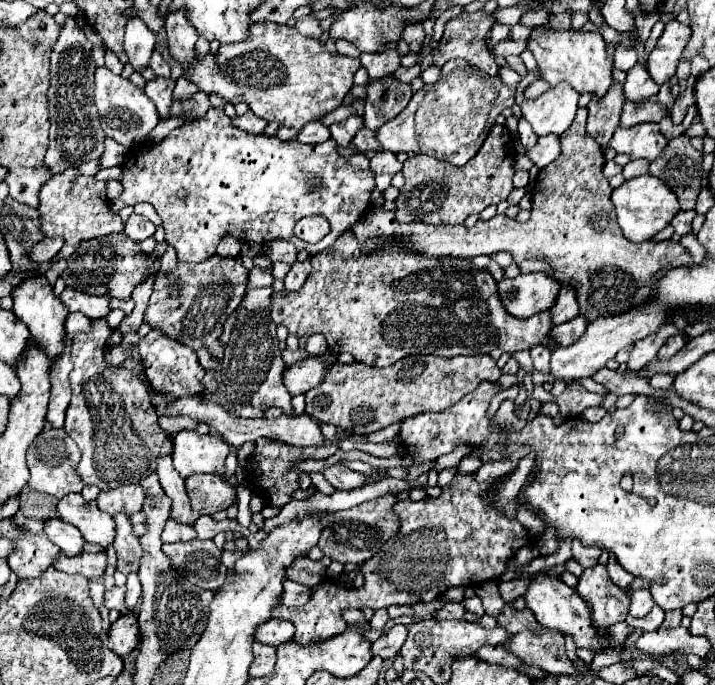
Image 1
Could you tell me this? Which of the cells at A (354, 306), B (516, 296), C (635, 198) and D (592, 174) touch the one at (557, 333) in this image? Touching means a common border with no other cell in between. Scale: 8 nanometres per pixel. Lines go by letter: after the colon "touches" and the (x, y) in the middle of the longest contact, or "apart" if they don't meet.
A: touches (551, 338)
B: apart
C: apart
D: touches (584, 318)

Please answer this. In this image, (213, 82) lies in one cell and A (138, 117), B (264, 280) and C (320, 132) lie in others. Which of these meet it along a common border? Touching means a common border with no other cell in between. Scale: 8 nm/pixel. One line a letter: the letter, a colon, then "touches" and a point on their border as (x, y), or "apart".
A: apart
B: apart
C: touches (308, 122)

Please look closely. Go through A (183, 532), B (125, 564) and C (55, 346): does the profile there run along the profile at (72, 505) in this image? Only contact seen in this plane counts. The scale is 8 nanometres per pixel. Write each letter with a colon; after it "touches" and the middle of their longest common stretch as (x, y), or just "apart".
A: apart
B: touches (114, 529)
C: apart

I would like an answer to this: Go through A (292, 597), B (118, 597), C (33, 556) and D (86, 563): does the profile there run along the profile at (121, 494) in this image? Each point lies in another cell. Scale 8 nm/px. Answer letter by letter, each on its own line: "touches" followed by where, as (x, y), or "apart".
A: apart
B: apart
C: apart
D: apart

